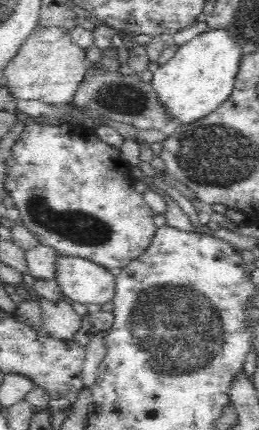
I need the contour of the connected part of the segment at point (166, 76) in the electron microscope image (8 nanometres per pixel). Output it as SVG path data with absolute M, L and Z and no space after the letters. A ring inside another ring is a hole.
M224 28L207 30L180 45L172 59L154 71L150 83L168 116L177 124L189 124L215 112L229 98L242 58L242 48Z

